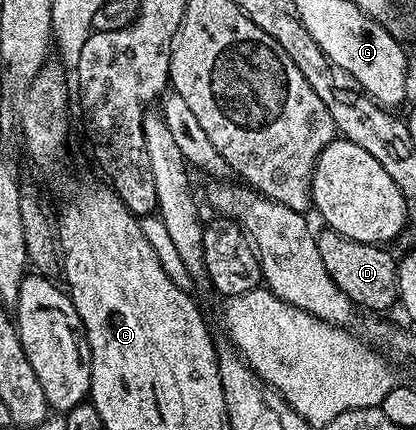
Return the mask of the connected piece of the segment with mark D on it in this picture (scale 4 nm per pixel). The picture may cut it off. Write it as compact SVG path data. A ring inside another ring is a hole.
M330 229L320 230L315 244L333 285L337 285L356 308L363 310L364 307L367 313L387 313L383 311L399 303L399 264L396 256L387 252L386 246L353 241Z

